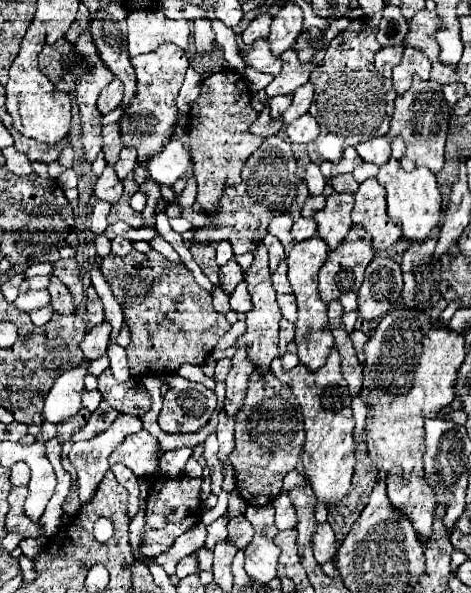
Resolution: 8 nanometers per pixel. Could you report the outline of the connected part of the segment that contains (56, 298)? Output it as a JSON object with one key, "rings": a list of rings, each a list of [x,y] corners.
{"rings":[[[51,277],[51,283],[49,283],[49,293],[51,293],[51,305],[57,313],[63,313],[63,315],[71,315],[75,311],[73,307],[73,297],[69,293],[69,289],[57,279],[57,277]]]}

